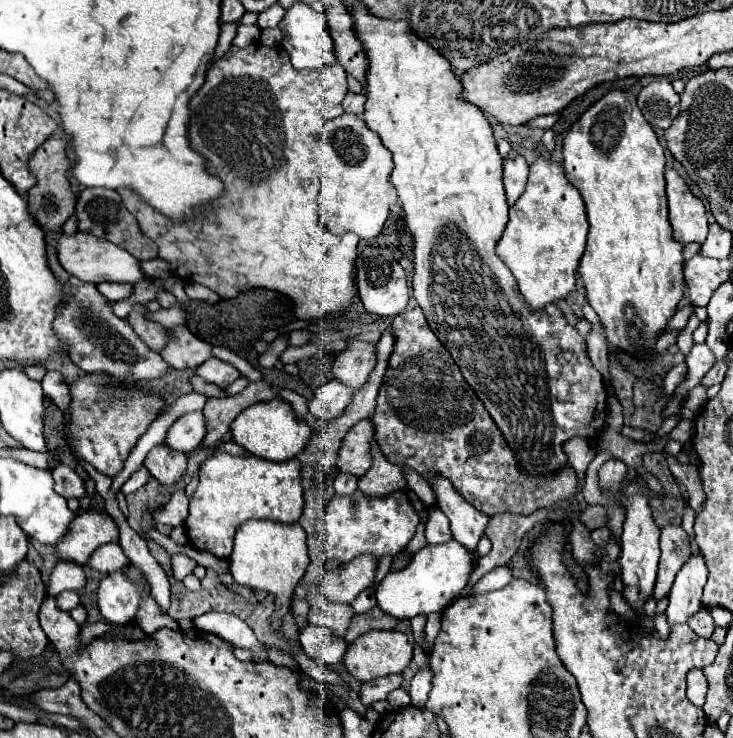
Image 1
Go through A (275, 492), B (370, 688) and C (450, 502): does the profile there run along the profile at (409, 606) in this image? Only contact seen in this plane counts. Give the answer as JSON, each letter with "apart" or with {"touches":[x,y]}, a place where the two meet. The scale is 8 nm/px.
{"A":"apart","B":"apart","C":{"touches":[466,550]}}

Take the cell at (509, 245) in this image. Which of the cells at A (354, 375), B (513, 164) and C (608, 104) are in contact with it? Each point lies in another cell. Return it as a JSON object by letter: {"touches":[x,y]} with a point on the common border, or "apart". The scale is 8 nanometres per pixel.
{"A":"apart","B":{"touches":[525,185]},"C":{"touches":[585,212]}}

